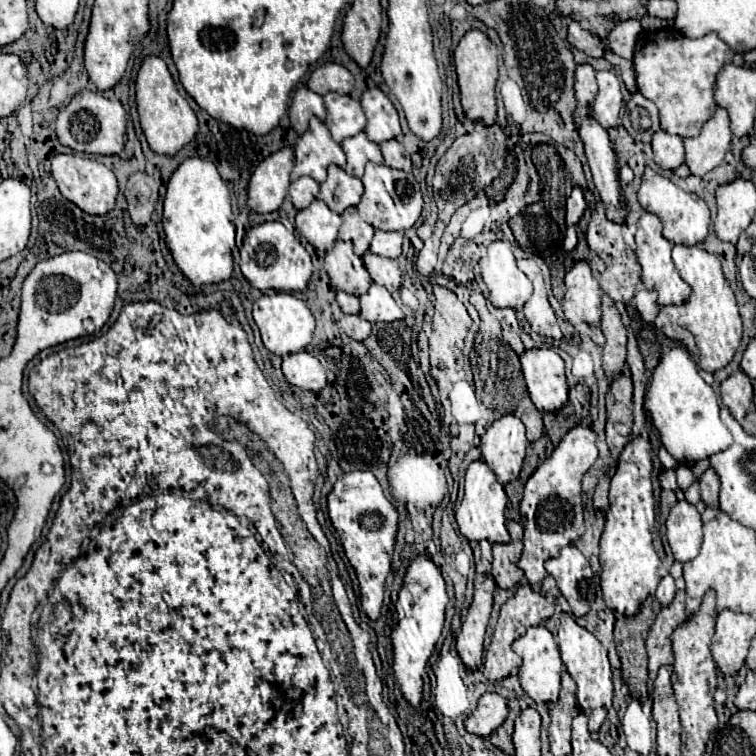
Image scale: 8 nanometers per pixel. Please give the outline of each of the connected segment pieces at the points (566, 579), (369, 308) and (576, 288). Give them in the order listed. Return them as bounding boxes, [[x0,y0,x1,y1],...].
[[545,545,595,617],[361,285,403,323],[562,261,601,325]]

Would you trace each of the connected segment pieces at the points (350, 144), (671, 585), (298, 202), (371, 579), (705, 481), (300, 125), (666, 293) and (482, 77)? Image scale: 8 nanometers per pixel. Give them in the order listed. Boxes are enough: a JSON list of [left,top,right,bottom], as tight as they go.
[[341,133,383,177],[657,575,675,605],[289,177,319,209],[327,471,397,621],[699,467,719,505],[289,87,325,135],[635,213,691,305],[453,31,497,127]]

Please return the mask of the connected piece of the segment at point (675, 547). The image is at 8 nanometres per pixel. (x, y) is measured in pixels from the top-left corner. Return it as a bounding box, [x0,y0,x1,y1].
[667,501,703,563]

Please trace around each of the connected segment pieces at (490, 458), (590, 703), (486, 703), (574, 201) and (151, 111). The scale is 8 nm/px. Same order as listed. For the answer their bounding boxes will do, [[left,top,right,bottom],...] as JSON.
[[481,415,525,485],[557,613,613,733],[465,693,507,737],[565,187,585,226],[135,55,197,155]]

